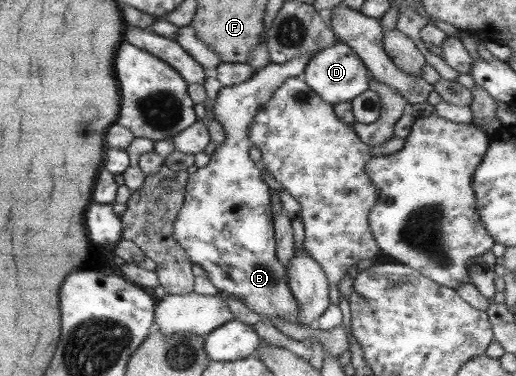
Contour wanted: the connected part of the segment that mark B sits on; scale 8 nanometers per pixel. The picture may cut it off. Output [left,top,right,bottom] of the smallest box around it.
[173,55,310,324]

